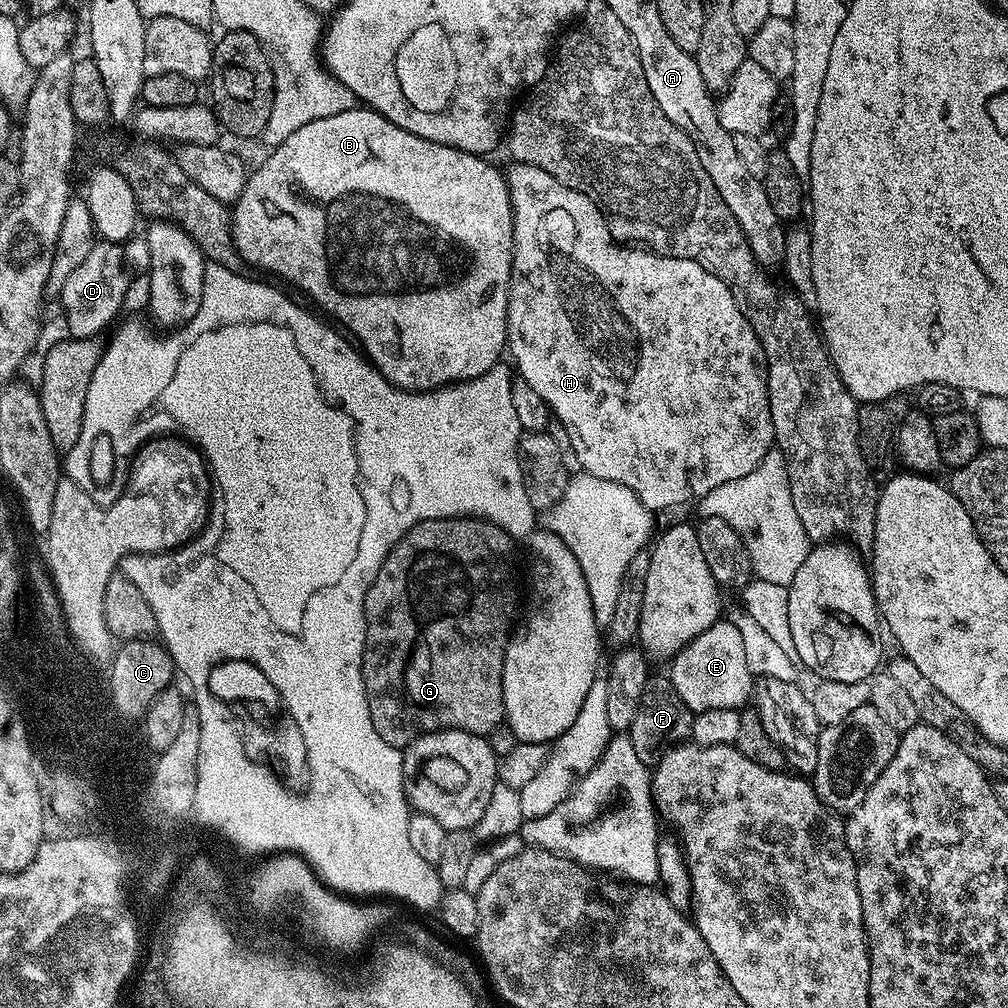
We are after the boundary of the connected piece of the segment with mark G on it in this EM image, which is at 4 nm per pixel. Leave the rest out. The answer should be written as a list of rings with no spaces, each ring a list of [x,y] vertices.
[[[451,516],[445,520],[421,520],[411,530],[404,533],[390,550],[386,562],[378,570],[378,578],[366,594],[364,609],[368,623],[368,647],[364,650],[364,686],[370,693],[373,709],[372,721],[377,730],[386,738],[388,744],[407,746],[417,736],[427,732],[443,732],[449,728],[459,728],[462,732],[491,734],[498,725],[505,723],[504,691],[504,651],[508,648],[510,633],[513,631],[512,615],[516,612],[516,572],[512,569],[513,537],[483,518],[471,516]]]

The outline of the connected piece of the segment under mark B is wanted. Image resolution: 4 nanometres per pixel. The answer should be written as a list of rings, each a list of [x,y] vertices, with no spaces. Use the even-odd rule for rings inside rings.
[[[354,106],[350,110],[342,110],[340,114],[330,114],[329,116],[318,116],[314,122],[300,124],[298,130],[290,134],[290,138],[279,141],[271,149],[273,151],[257,166],[249,175],[246,186],[242,194],[236,200],[231,209],[232,214],[232,239],[236,241],[243,261],[253,264],[256,268],[261,268],[264,272],[273,272],[276,276],[281,276],[284,280],[289,280],[292,284],[297,284],[304,292],[309,292],[330,315],[333,321],[341,320],[350,331],[351,335],[358,341],[359,347],[366,353],[367,359],[382,373],[391,384],[395,384],[408,392],[430,392],[433,388],[442,388],[450,384],[455,384],[457,380],[472,380],[474,377],[486,374],[498,363],[501,363],[505,355],[508,343],[508,292],[512,289],[512,239],[514,238],[514,222],[512,221],[512,202],[510,200],[510,190],[505,173],[500,172],[491,164],[491,159],[484,156],[475,156],[473,152],[463,152],[457,148],[451,148],[438,142],[430,142],[426,138],[418,138],[418,134],[410,134],[410,130],[402,130],[394,122],[390,122],[382,114],[378,114],[373,108],[367,106]]]

